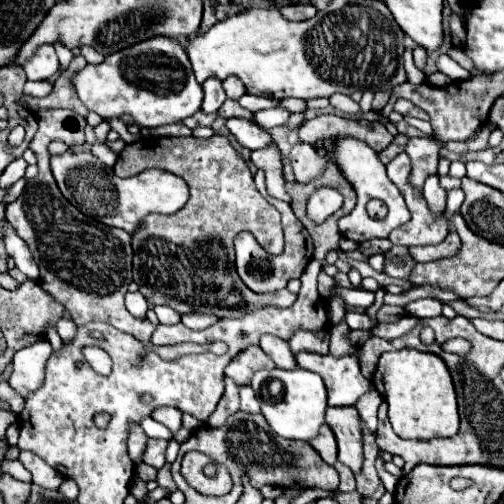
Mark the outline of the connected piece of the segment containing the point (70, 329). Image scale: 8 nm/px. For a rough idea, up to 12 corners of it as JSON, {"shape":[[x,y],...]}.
{"shape":[[60,318],[56,328],[62,340],[74,338],[76,324]]}

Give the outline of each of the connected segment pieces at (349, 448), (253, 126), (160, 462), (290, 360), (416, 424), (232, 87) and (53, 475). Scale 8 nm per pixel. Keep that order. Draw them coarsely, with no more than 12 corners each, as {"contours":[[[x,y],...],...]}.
{"contours":[[[328,408],[338,460],[362,468],[362,432],[356,408]],[[228,118],[228,130],[250,150],[266,148],[270,134],[252,120]],[[148,438],[142,462],[154,468],[164,466],[168,442]],[[264,334],[260,348],[276,368],[294,370],[298,364],[286,340]],[[434,354],[380,356],[374,388],[402,438],[458,432],[450,372]],[[228,76],[222,84],[226,96],[238,100],[246,94],[242,80]],[[20,452],[32,482],[58,490],[64,476],[34,452]]]}

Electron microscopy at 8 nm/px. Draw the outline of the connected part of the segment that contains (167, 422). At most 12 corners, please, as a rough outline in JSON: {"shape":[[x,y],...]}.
{"shape":[[156,408],[152,418],[172,432],[182,428],[178,408]]}

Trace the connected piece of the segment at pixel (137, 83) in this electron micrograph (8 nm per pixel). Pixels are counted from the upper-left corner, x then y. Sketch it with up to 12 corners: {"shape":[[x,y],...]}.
{"shape":[[156,36],[72,76],[102,118],[140,128],[202,106],[184,46]]}

